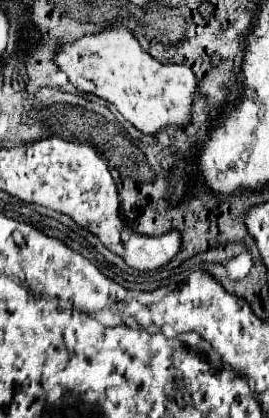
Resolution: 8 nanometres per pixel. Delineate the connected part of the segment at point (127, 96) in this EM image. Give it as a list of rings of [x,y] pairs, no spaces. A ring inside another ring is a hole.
[[[108,27],[102,33],[80,37],[74,43],[58,43],[52,55],[54,63],[78,63],[82,75],[68,75],[70,83],[84,93],[94,93],[118,107],[118,111],[142,133],[154,135],[156,131],[178,125],[186,127],[190,123],[190,109],[198,97],[196,77],[186,65],[166,65],[148,55],[134,33],[128,27]],[[122,49],[122,51],[120,51]],[[78,53],[90,55],[90,63],[78,63]],[[84,69],[90,69],[96,75],[86,75]]]

